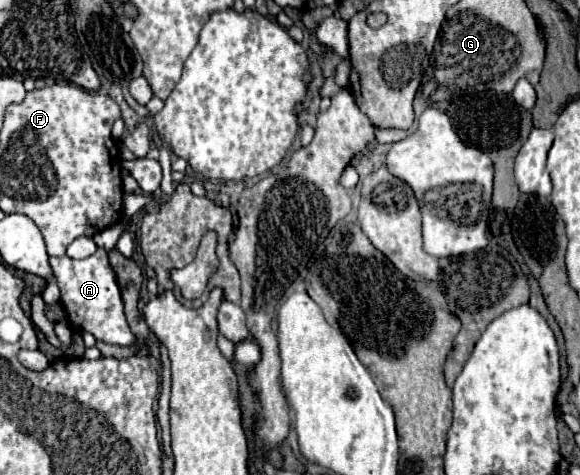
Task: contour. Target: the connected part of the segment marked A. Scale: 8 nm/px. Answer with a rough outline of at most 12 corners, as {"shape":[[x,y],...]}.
{"shape":[[107,251],[51,257],[71,329],[137,347]]}

